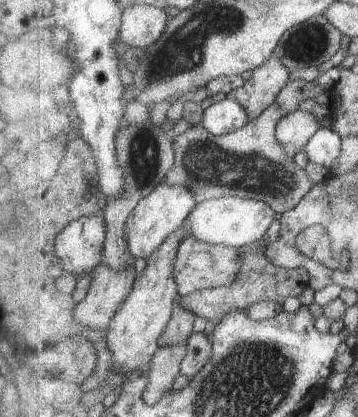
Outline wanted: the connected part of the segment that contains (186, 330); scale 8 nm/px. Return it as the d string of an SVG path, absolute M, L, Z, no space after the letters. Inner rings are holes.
M176 304L172 314L171 322L168 323L167 330L159 339L160 347L174 347L174 345L187 345L190 335L194 332L194 321L196 314L186 309L184 305Z

